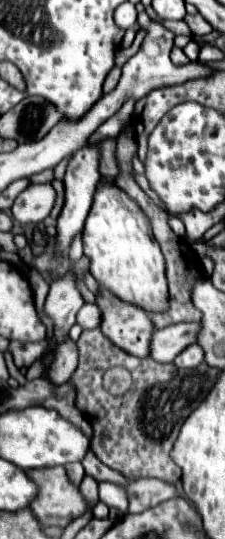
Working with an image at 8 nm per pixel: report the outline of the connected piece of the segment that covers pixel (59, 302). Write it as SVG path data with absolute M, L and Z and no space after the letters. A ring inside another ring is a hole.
M68 270L62 278L50 284L46 298L46 314L54 320L54 344L60 344L68 330L76 324L76 314L82 308L84 298L78 290L78 278L74 270Z

